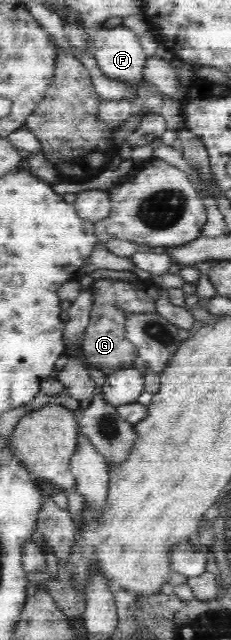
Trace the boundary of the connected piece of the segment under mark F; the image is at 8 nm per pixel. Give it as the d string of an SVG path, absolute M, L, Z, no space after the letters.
M118 25L113 28L101 28L95 33L95 38L92 38L94 44L94 56L98 63L100 73L107 77L109 81L117 81L125 85L131 93L135 93L137 97L142 96L144 85L143 68L147 57L141 46L141 41L134 30L123 25Z

